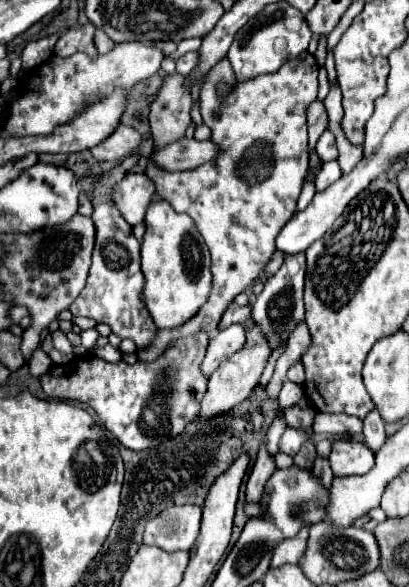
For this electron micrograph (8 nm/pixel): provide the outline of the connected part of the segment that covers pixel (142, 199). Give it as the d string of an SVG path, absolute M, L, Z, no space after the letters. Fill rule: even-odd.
M129 172L113 190L113 200L121 216L137 226L145 220L145 212L155 198L155 184L141 172Z

